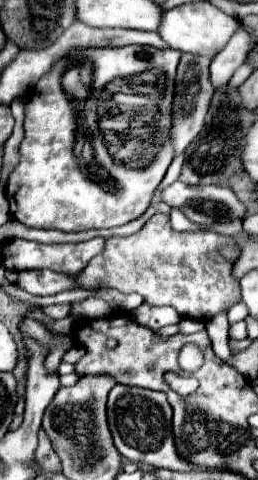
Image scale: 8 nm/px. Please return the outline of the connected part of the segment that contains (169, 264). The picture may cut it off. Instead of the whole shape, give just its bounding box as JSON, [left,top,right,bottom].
[17,214,241,320]

